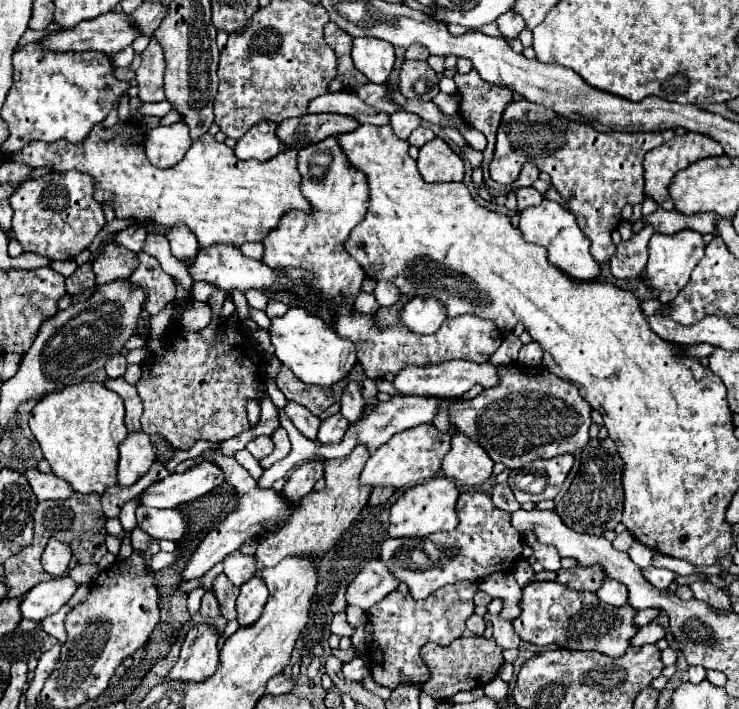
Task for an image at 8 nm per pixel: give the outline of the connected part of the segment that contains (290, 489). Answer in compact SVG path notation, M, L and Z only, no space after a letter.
M321 460L305 462L289 476L281 494L285 494L285 498L289 496L289 502L299 502L305 494L309 494L313 490L313 484L321 476L323 476L323 462Z

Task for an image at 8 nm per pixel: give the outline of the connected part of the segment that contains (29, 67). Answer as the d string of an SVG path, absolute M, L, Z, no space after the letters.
M27 44L15 50L13 66L15 66L13 86L1 108L1 118L9 124L9 140L5 142L5 146L1 146L3 154L13 154L33 140L43 140L43 142L57 142L63 138L69 142L85 140L91 128L97 122L105 120L105 116L111 112L113 102L130 87L128 82L115 80L111 74L109 58L93 50L55 52L55 50L45 50L41 44Z

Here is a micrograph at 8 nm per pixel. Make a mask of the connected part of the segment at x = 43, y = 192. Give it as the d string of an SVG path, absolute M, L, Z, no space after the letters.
M79 170L65 174L51 172L37 180L23 182L9 198L15 210L13 234L23 250L51 260L73 260L79 252L83 252L105 226L103 210L93 200L93 192L93 178Z

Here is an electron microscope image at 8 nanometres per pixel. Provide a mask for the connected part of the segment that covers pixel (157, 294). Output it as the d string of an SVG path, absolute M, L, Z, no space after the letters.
M139 252L139 268L129 276L129 284L147 292L143 308L149 314L157 314L161 308L175 302L175 284L171 276L165 274L159 262L145 252Z

